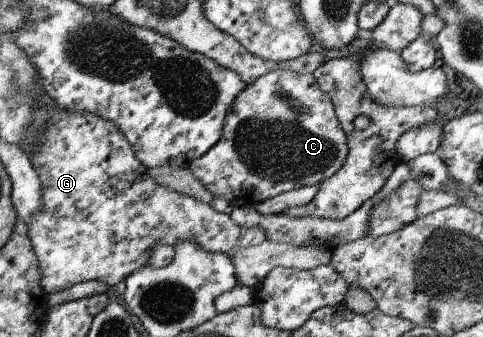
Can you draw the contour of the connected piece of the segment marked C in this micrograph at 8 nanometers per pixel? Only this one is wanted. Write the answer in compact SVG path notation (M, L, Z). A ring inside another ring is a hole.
M280 64L277 69L267 71L266 74L263 74L255 81L246 84L245 89L235 97L229 111L227 111L227 115L225 115L222 137L219 138L219 141L215 143L213 147L209 148L207 153L189 162L187 168L200 185L212 196L222 197L231 208L248 207L251 209L256 203L259 203L259 201L268 200L277 194L289 192L298 187L317 186L324 179L330 178L343 165L348 149L349 146L346 143L345 131L338 122L334 107L331 107L331 99L323 93L323 90L318 86L318 82L312 73L300 74L299 72L291 70L289 66Z

